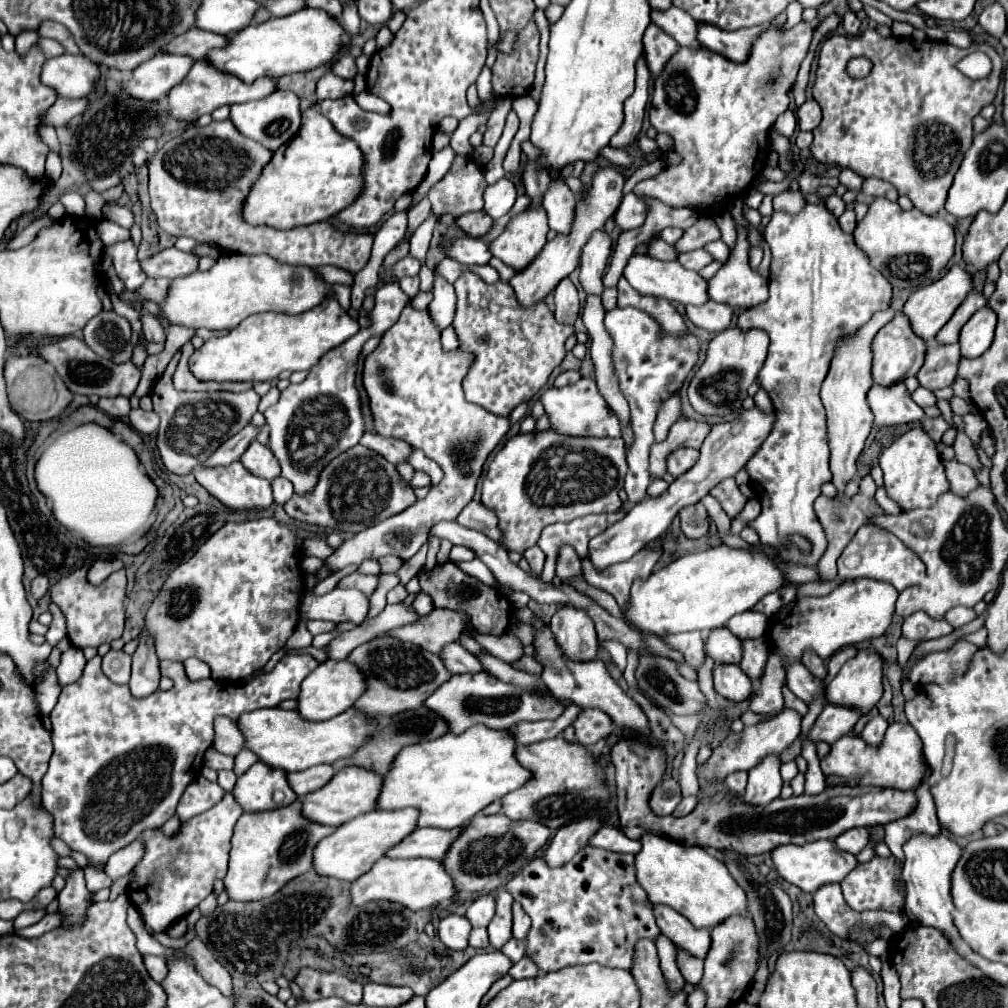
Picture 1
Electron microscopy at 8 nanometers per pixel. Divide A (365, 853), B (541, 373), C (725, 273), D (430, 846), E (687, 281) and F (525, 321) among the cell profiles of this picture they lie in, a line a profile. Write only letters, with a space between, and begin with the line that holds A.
A
B F
C
D
E

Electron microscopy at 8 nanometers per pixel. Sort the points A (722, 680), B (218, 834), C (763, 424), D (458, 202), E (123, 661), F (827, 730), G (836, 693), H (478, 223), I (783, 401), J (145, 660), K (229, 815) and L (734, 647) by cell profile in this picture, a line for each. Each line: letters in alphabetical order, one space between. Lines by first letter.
A
B K
C
D
E
F
G
H
I
J
L

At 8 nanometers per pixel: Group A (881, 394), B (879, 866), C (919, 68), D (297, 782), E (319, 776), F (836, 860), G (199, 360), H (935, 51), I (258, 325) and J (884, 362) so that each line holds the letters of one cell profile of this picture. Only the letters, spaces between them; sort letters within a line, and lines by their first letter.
A
B
C H
D E
F
G I
J

